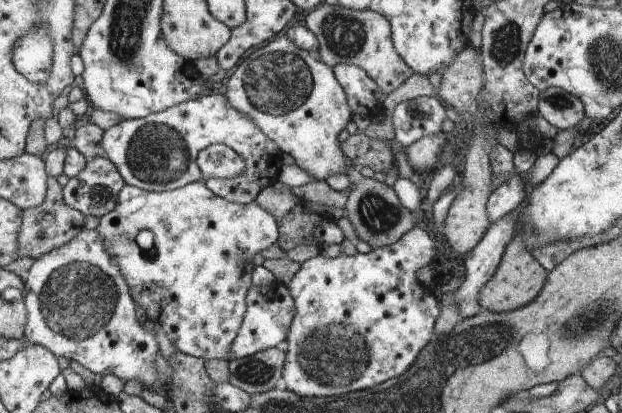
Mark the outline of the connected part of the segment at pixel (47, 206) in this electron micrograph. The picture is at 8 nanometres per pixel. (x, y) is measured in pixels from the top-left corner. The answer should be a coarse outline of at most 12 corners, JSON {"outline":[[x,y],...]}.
{"outline":[[48,175],[45,199],[23,211],[20,257],[41,258],[84,228]]}

